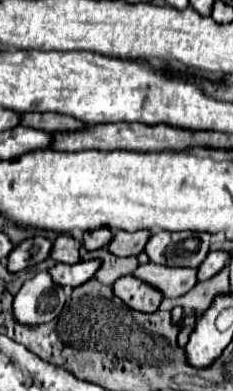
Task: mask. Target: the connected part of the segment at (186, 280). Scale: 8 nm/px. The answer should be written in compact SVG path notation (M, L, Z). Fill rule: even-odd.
M153 262L141 264L133 276L159 288L165 298L183 296L197 284L197 268L165 268Z

